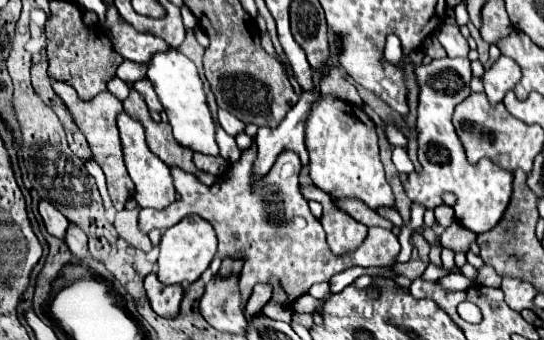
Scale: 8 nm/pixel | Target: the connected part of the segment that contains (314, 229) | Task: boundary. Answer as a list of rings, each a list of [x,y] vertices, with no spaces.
[[[253,139],[252,143],[249,151],[243,151],[241,159],[229,167],[229,175],[219,177],[219,181],[211,187],[201,185],[191,173],[179,173],[179,169],[171,169],[171,175],[175,177],[177,201],[163,211],[141,209],[139,227],[145,233],[151,229],[165,231],[191,213],[209,221],[219,237],[221,257],[233,257],[235,253],[245,255],[245,265],[239,275],[243,305],[247,303],[255,283],[269,283],[273,287],[273,303],[291,305],[299,295],[305,295],[313,283],[329,281],[335,273],[345,271],[347,267],[377,267],[377,263],[395,263],[395,255],[401,249],[399,241],[391,231],[381,227],[371,227],[369,237],[351,253],[333,255],[331,249],[327,249],[325,231],[311,215],[307,199],[301,195],[301,163],[295,151],[283,151],[277,157],[271,173],[251,189],[251,165],[257,156],[256,140]]]

